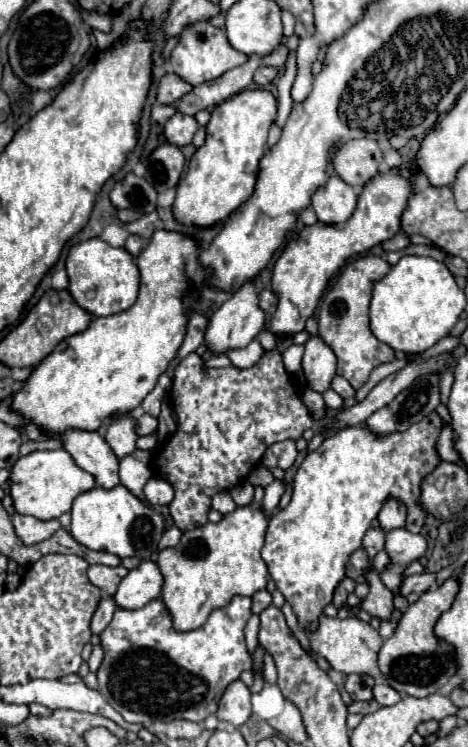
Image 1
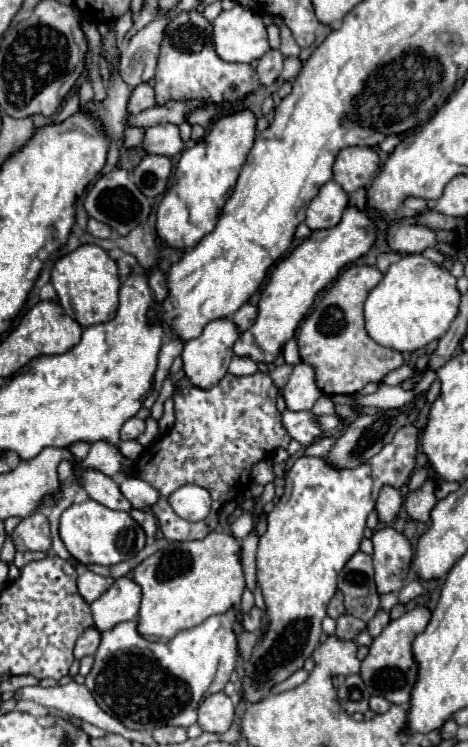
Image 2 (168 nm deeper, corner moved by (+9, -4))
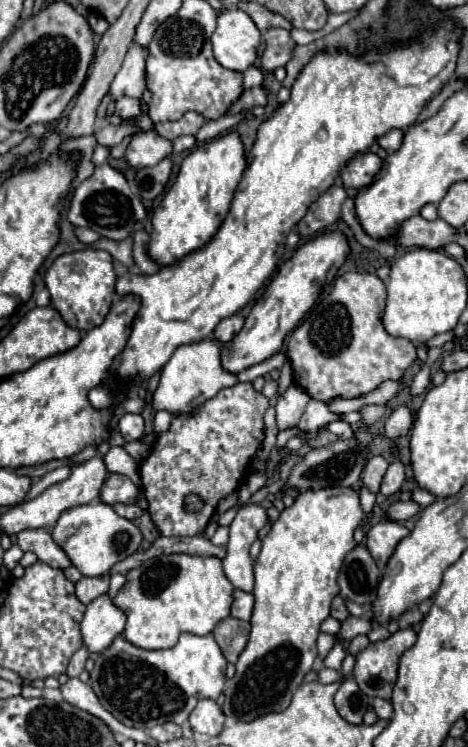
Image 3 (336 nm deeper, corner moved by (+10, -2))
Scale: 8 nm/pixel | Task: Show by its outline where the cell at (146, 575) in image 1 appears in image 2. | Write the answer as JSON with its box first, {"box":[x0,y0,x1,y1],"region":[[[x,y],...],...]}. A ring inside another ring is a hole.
{"box":[91,576,139,632],"region":[[[121,576],[113,582],[113,586],[91,604],[95,628],[105,632],[119,622],[135,620],[139,614],[139,584],[131,576]]]}

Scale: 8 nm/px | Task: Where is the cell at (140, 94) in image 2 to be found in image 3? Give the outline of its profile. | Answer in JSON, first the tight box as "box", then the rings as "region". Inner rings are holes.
{"box":[116,98,140,120],"region":[[[120,98],[116,102],[116,116],[128,120],[128,118],[134,118],[136,114],[140,112],[140,102],[136,98]]]}

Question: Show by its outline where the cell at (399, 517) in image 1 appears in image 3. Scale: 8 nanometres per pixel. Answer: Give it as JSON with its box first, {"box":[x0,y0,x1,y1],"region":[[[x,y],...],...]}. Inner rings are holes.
{"box":[380,460,404,496],"region":[[[394,460],[388,466],[386,474],[384,474],[384,480],[382,480],[382,486],[380,486],[380,494],[384,494],[384,496],[396,494],[400,490],[402,482],[404,482],[404,464],[400,460]]]}

